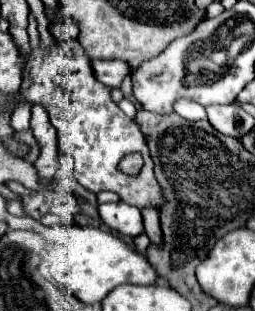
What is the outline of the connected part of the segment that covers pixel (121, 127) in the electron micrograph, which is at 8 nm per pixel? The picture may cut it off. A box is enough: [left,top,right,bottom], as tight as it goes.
[45,40,165,210]

